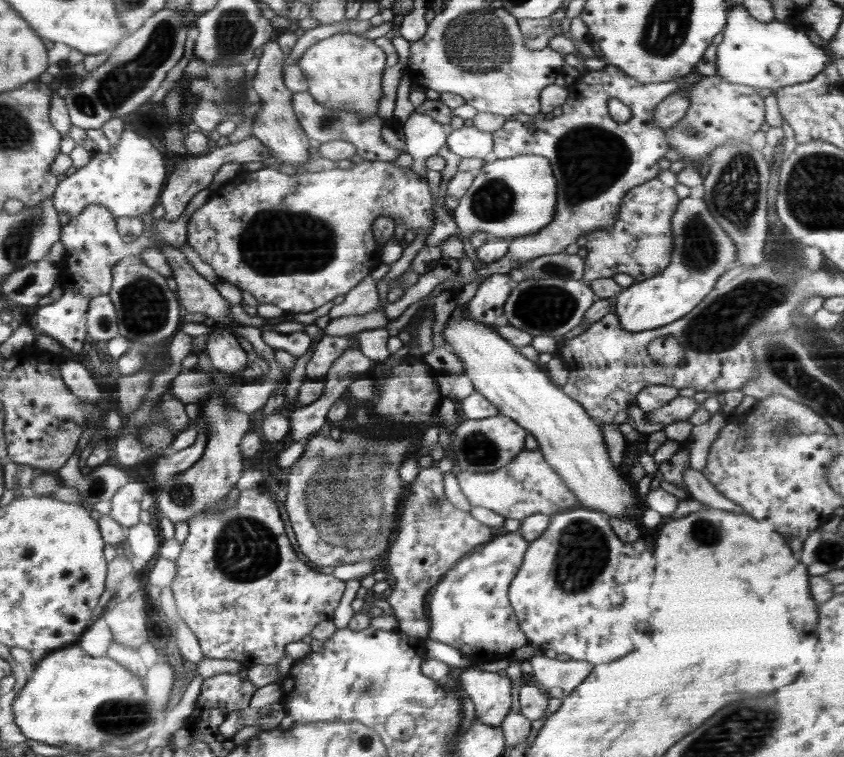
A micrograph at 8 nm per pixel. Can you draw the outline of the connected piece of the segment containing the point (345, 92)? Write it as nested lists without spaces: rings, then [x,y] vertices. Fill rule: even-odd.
[[[337,33],[310,46],[298,60],[305,74],[308,93],[328,109],[354,111],[360,117],[372,117],[382,96],[382,72],[388,55],[374,40],[354,33]]]

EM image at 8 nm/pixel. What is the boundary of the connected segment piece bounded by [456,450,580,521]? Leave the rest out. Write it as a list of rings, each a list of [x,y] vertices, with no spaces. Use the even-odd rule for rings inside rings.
[[[540,450],[517,454],[506,466],[494,472],[478,473],[460,470],[457,481],[471,506],[489,508],[506,518],[524,520],[536,513],[556,514],[570,506],[579,506],[577,495],[566,486],[561,475],[545,461]]]

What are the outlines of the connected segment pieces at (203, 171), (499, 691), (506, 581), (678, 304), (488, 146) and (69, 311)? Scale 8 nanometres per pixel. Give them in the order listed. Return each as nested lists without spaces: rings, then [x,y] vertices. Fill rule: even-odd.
[[[249,137],[237,144],[228,144],[224,142],[224,145],[214,148],[211,153],[184,159],[184,161],[176,167],[176,171],[172,172],[172,175],[169,178],[169,183],[161,196],[162,200],[160,204],[167,212],[164,218],[168,219],[168,221],[178,221],[178,219],[184,215],[184,212],[188,210],[192,198],[194,198],[196,194],[200,194],[202,190],[209,188],[209,186],[216,180],[218,171],[225,164],[228,164],[229,162],[241,162],[242,164],[245,164],[246,162],[258,162],[266,160],[266,158],[270,158],[270,156],[271,153],[268,152],[268,148],[266,148],[264,144],[261,144],[260,140],[256,140],[254,137]]]
[[[477,662],[473,666],[468,666],[461,673],[460,681],[464,692],[468,694],[475,706],[476,721],[493,727],[500,727],[504,717],[509,713],[512,704],[511,692],[512,682],[507,676],[500,676],[497,672],[488,672],[477,667]]]
[[[519,531],[504,534],[488,542],[454,566],[442,578],[430,598],[430,639],[444,642],[480,662],[480,658],[510,657],[514,650],[526,646],[526,636],[518,626],[508,598],[510,584],[522,565],[528,541]]]
[[[689,195],[688,198],[682,200],[682,206],[678,206],[678,218],[674,218],[674,234],[678,234],[678,254],[674,254],[674,266],[670,266],[670,270],[662,270],[657,276],[644,282],[624,287],[615,298],[616,314],[621,326],[630,332],[652,330],[670,324],[692,312],[716,288],[718,280],[724,275],[724,272],[727,272],[726,266],[732,264],[734,258],[737,258],[736,243],[714,219],[704,199],[692,198]]]
[[[466,127],[459,130],[449,130],[446,137],[446,146],[454,154],[461,158],[481,158],[490,159],[493,152],[492,133],[484,133],[476,127]]]
[[[90,206],[76,220],[71,220],[63,227],[61,242],[66,248],[63,260],[67,262],[61,269],[70,277],[70,280],[66,284],[66,292],[61,299],[39,309],[36,330],[57,339],[71,356],[82,359],[82,353],[86,347],[86,336],[89,334],[91,302],[96,297],[110,294],[115,279],[114,269],[117,268],[119,262],[129,256],[141,255],[147,248],[156,247],[157,240],[143,233],[134,242],[124,242],[118,230],[118,220],[112,214],[112,210],[106,206]]]

